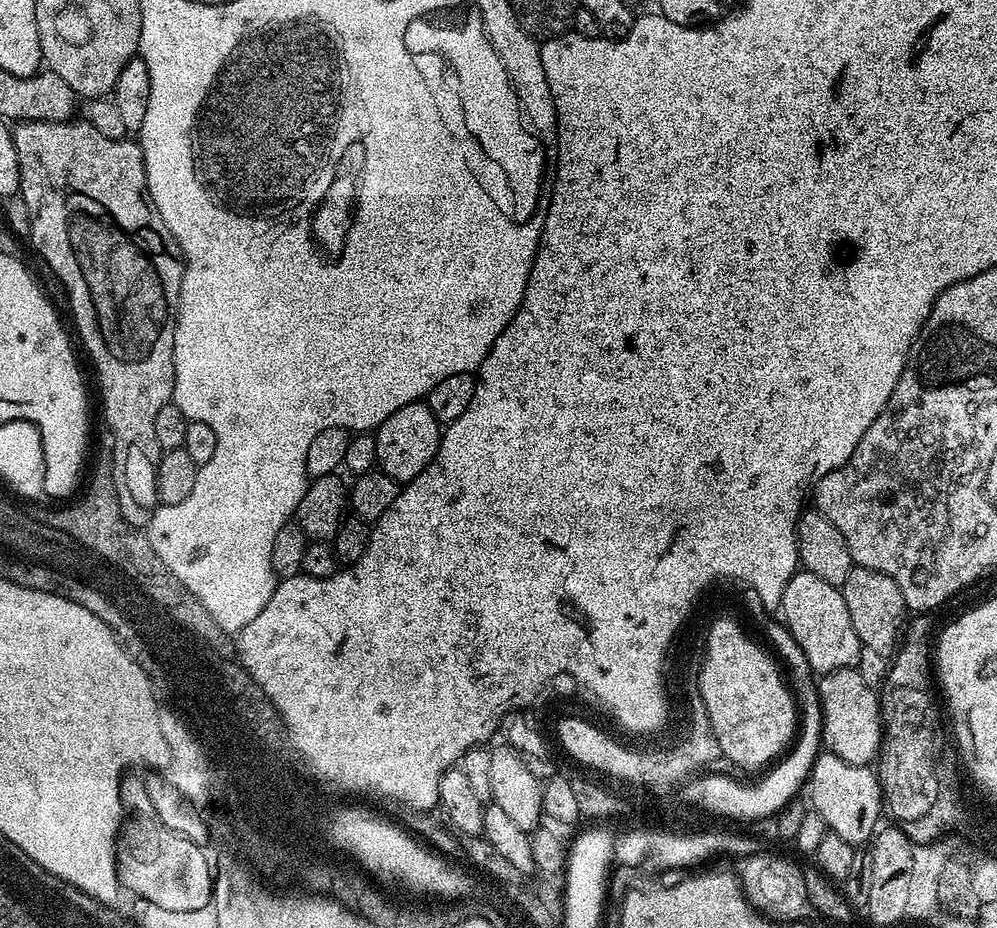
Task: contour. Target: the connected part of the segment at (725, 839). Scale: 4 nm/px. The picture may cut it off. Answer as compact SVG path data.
M717 828L712 836L690 836L690 838L674 838L674 836L656 836L656 834L628 834L620 842L612 846L613 859L628 867L636 868L646 862L656 864L660 868L688 868L696 866L716 856L753 856L754 853L767 851L768 844L754 836L728 832L723 828Z

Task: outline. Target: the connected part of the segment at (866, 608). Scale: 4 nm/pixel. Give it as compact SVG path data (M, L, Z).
M856 566L842 585L842 591L846 610L850 610L850 622L854 622L854 634L858 634L861 645L891 657L901 643L902 629L906 624L906 609L898 582L878 570Z

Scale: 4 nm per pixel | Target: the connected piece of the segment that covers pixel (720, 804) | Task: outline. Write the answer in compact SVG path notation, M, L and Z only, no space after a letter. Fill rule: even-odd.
M783 622L766 625L764 632L768 635L769 642L776 647L777 653L775 652L775 655L781 661L784 659L788 663L789 670L792 671L790 684L794 689L795 699L800 705L799 738L795 741L787 755L768 770L770 772L761 782L744 784L722 774L707 773L701 775L689 785L687 788L688 795L693 801L697 802L698 800L706 809L711 810L712 813L728 818L754 820L756 818L764 818L784 807L797 794L802 784L804 783L805 785L811 777L813 763L820 755L823 747L820 693L812 668L806 662L806 654L802 654L802 646L798 646L798 642L794 642L790 630Z

